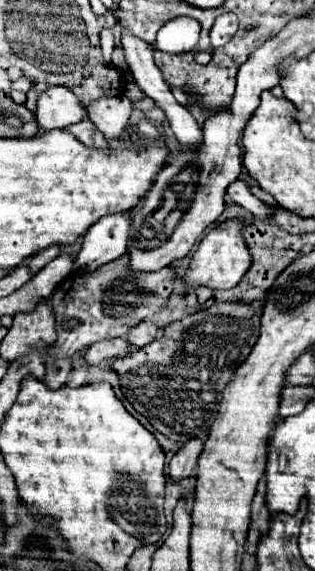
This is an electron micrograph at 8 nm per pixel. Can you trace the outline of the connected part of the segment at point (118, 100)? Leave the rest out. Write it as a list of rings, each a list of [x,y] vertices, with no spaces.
[[[125,95],[109,97],[109,99],[97,99],[85,105],[87,117],[95,123],[95,127],[105,135],[105,139],[117,139],[121,137],[129,115],[133,107],[129,105],[129,99]]]

